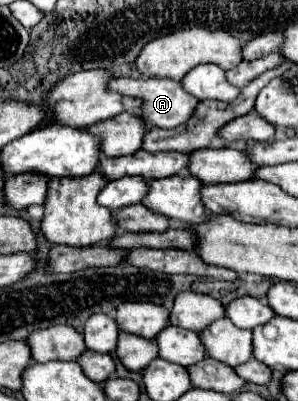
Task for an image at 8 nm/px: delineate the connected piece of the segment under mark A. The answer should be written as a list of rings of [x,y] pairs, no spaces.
[[[112,78],[108,82],[108,90],[116,92],[116,94],[124,94],[124,96],[132,96],[132,98],[140,98],[142,106],[140,106],[140,118],[150,124],[150,126],[158,126],[158,128],[176,128],[178,124],[186,122],[192,114],[194,108],[198,104],[198,100],[194,96],[190,96],[188,92],[184,92],[182,84],[176,80],[168,80],[168,78]]]

